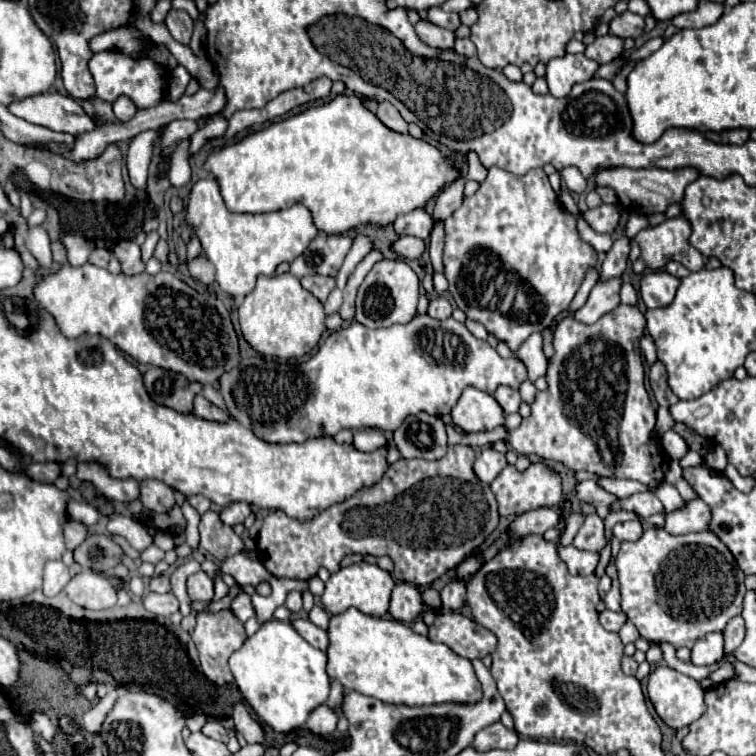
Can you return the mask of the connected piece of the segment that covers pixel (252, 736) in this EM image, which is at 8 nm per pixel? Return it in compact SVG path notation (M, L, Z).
M235 703L233 707L233 721L235 721L235 727L237 731L245 737L247 743L263 743L263 729L261 725L251 717L251 713L247 711L245 703Z

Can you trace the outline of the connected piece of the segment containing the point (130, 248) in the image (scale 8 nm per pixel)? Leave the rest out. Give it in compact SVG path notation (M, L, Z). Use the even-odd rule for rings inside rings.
M121 241L115 245L113 255L121 263L121 269L125 275L141 273L145 269L145 263L141 261L141 249L133 241Z

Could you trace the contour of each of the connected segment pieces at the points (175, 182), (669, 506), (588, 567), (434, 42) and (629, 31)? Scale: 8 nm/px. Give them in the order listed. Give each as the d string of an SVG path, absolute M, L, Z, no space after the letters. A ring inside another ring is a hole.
M190 139L182 141L181 145L175 149L173 157L171 157L171 169L169 169L169 181L173 187L183 187L189 183L191 179L191 169L189 169L189 161L187 161L187 145Z
M663 483L663 487L659 487L659 491L655 491L655 493L661 499L661 503L665 505L665 511L673 511L675 507L679 507L679 503L683 503L679 491L669 483Z
M559 545L559 557L567 563L571 575L591 575L599 563L599 553L579 551L575 547Z
M419 21L415 25L415 33L417 37L429 45L429 47L437 47L437 49L453 49L453 41L455 41L455 35L443 27L437 27L429 21Z
M631 11L617 15L609 23L609 35L617 35L621 39L627 39L627 37L637 39L643 33L643 29L645 29L645 19L641 15L631 13Z

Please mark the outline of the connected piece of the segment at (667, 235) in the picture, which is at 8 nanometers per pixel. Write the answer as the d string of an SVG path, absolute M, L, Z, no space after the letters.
M673 217L639 231L635 241L641 247L641 259L651 271L663 269L669 261L679 261L689 271L701 271L705 269L705 259L695 247L689 245L689 235L691 225L687 219Z

